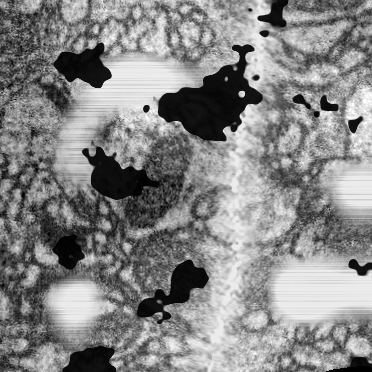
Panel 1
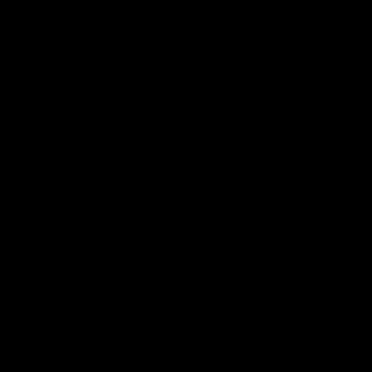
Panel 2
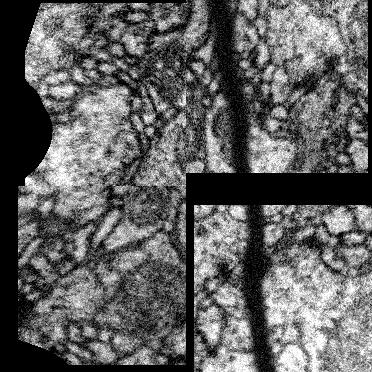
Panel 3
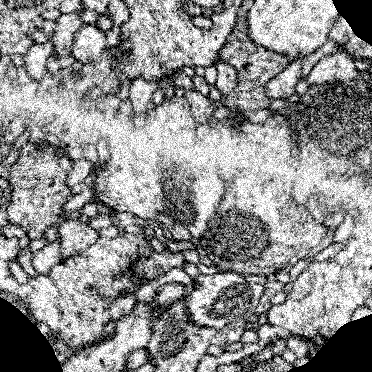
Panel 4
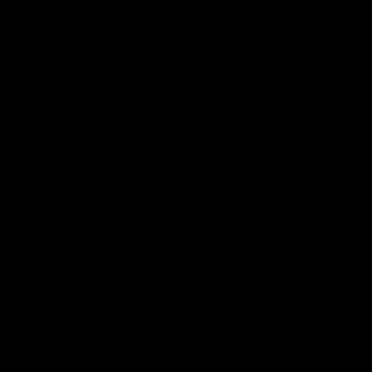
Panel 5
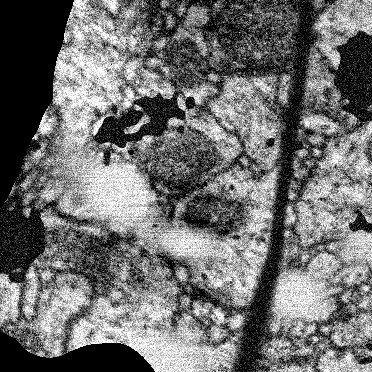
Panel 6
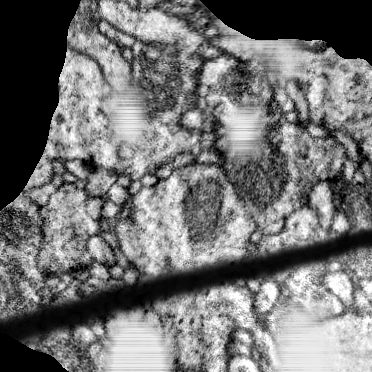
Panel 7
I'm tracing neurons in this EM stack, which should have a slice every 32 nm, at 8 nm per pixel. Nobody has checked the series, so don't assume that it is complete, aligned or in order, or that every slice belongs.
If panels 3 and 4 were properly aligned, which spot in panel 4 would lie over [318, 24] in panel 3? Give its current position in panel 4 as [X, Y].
[17, 184]

